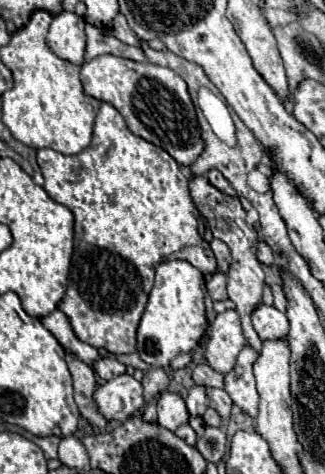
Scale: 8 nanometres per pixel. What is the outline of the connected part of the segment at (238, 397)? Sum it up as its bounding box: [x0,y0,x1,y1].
[224,345,258,417]

